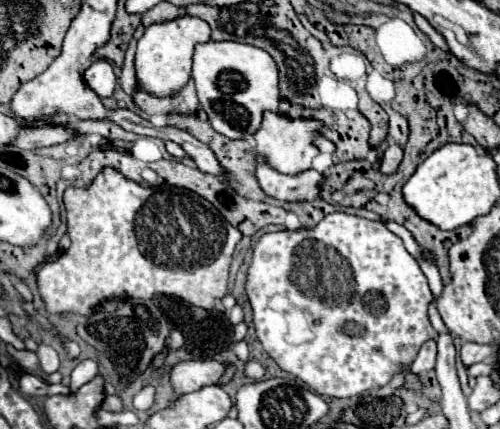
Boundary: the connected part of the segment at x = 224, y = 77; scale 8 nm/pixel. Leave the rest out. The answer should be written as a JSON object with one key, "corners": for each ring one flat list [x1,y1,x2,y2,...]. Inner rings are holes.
{"corners":[[206,41,196,45,194,53,194,65,192,65,192,77,196,81,196,91,200,99,200,107,208,115,212,127,226,135,228,139,242,139,244,133,254,133,262,121,262,113,266,109,278,111,280,91,278,91,278,69,270,53,266,53,260,47,248,45,248,43,236,43,236,41]]}

